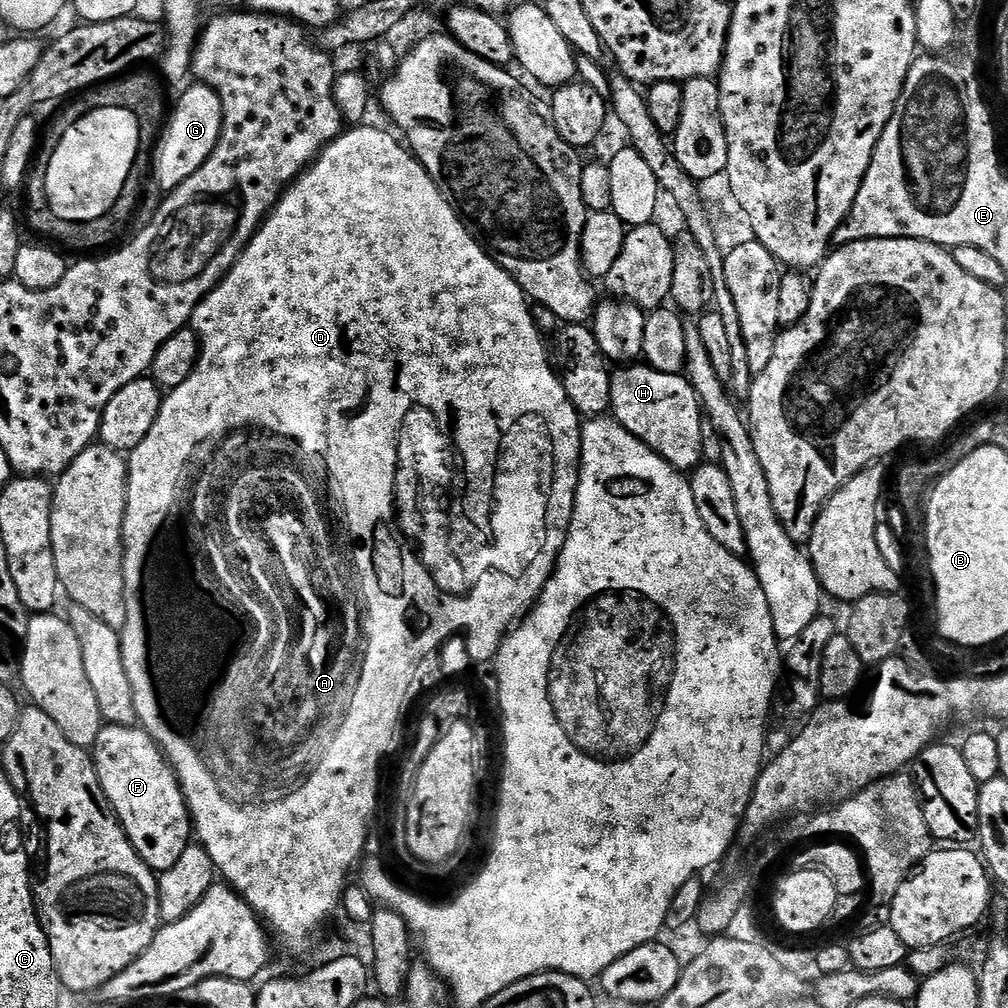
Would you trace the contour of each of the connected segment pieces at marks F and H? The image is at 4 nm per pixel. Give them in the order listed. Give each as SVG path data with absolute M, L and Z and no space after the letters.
M109 724L101 728L94 745L94 759L98 782L112 804L116 817L120 819L120 825L130 838L134 850L153 872L159 874L170 870L194 840L192 814L188 811L175 769L165 759L158 745L151 740L150 735L139 726L123 728L117 724Z
M644 362L621 367L612 373L610 412L623 428L634 434L634 438L650 446L650 450L657 452L680 472L691 473L704 460L703 428L706 416L687 375L662 374Z

